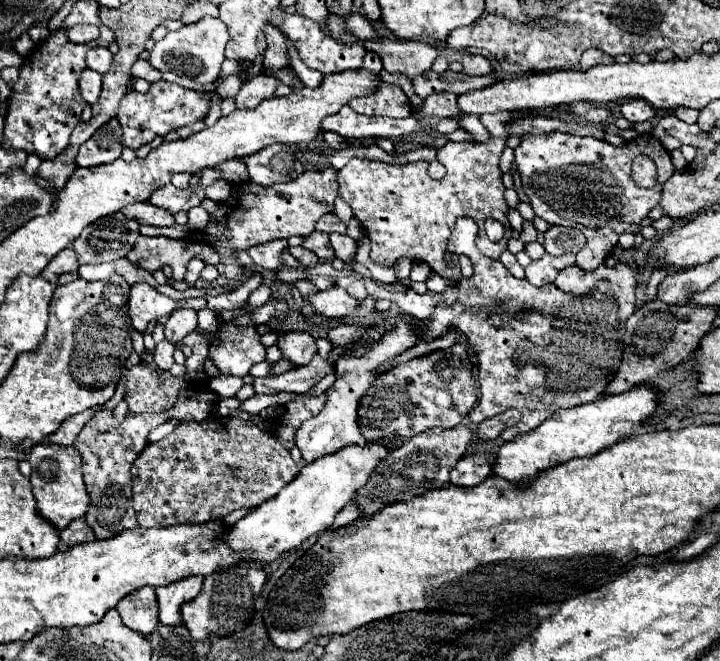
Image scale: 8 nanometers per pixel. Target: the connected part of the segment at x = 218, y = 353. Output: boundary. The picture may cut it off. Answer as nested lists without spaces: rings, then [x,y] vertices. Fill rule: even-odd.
[[[216,310],[216,330],[208,332],[204,328],[196,328],[196,332],[206,340],[208,344],[208,360],[214,362],[220,374],[232,374],[232,376],[246,376],[250,368],[262,360],[266,360],[266,348],[260,342],[260,334],[256,330],[256,324],[248,326],[236,326],[234,320],[224,320],[220,316],[220,310]]]

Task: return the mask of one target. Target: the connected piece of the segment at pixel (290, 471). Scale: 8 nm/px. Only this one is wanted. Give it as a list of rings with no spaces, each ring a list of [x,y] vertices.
[[[238,412],[230,418],[182,422],[162,442],[148,444],[132,464],[134,510],[142,528],[176,522],[202,524],[238,508],[260,506],[296,474],[298,466],[290,450],[276,436],[258,428],[254,414]]]

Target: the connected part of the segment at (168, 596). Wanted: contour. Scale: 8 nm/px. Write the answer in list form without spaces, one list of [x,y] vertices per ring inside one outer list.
[[[188,576],[176,584],[156,588],[158,614],[162,624],[168,624],[168,626],[180,624],[180,606],[198,596],[202,580],[204,580],[202,576]]]

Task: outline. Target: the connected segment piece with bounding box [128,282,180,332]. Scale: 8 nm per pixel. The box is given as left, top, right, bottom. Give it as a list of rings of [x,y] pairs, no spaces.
[[[138,282],[132,286],[130,290],[130,302],[128,302],[128,312],[130,312],[130,320],[132,326],[138,332],[144,332],[148,322],[166,318],[172,314],[174,308],[178,308],[180,302],[170,300],[168,296],[160,294],[156,288]]]

